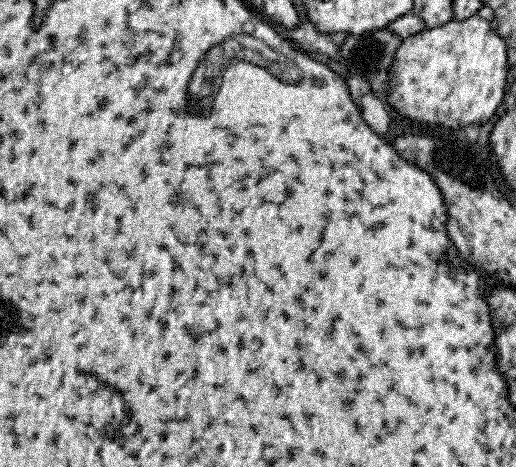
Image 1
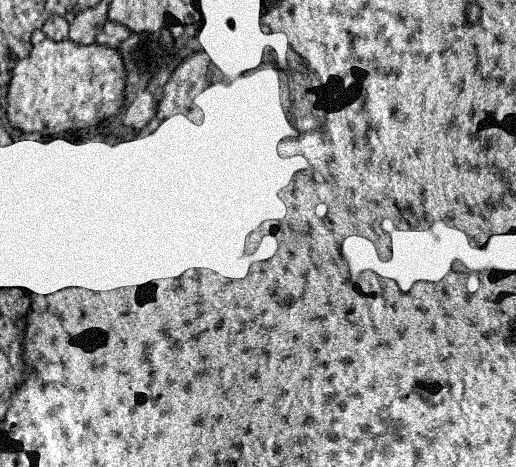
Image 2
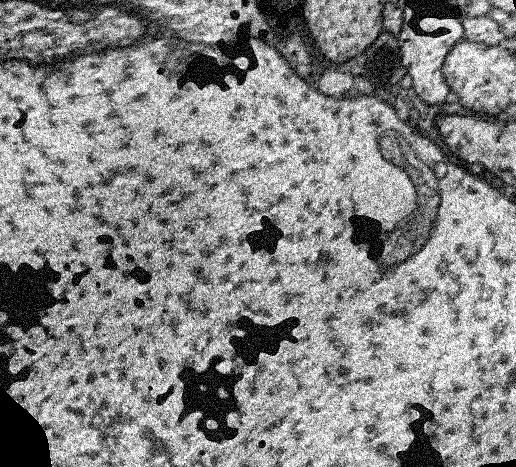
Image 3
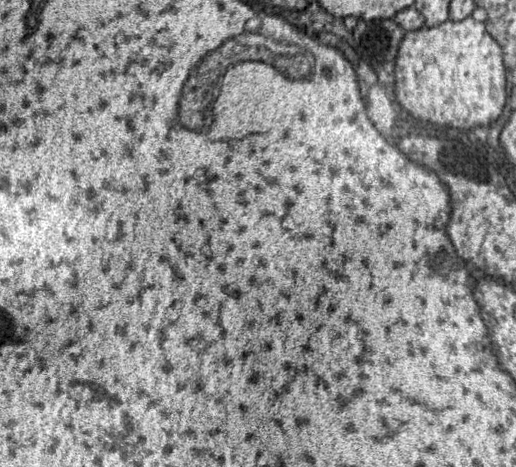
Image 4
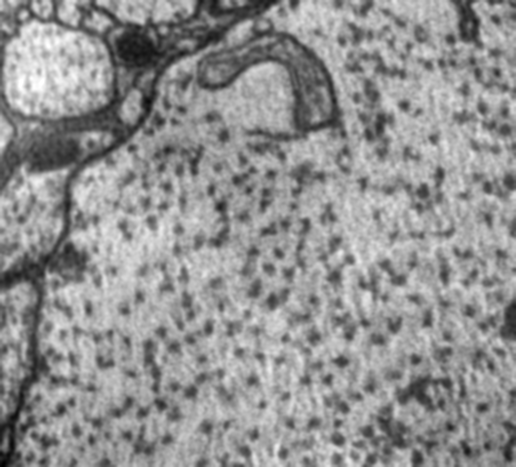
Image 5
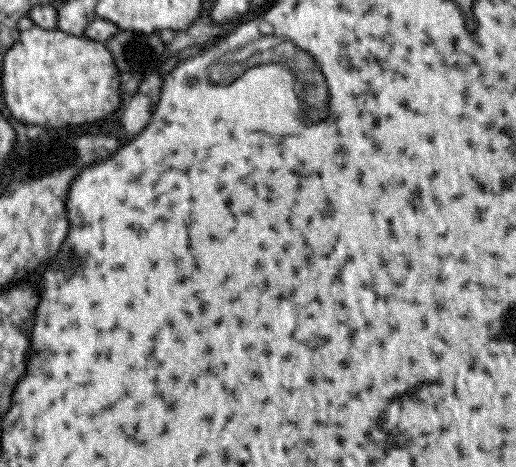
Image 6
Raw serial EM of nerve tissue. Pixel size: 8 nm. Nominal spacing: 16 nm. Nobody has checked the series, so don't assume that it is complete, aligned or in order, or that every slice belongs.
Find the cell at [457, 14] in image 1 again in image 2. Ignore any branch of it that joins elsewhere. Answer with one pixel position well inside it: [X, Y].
[57, 27]

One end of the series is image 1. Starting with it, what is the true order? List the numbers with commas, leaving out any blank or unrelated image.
1, 6, 4, 3, 5, 2

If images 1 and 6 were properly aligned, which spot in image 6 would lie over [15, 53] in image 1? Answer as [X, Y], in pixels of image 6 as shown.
[492, 54]

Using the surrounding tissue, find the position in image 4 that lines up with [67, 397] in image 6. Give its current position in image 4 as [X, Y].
[461, 390]

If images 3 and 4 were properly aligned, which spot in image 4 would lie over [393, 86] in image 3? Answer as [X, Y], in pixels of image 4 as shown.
[351, 38]

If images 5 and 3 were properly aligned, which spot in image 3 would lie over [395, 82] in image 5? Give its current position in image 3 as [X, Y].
[443, 316]

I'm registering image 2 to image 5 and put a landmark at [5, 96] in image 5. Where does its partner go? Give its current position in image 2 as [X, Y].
[8, 112]

